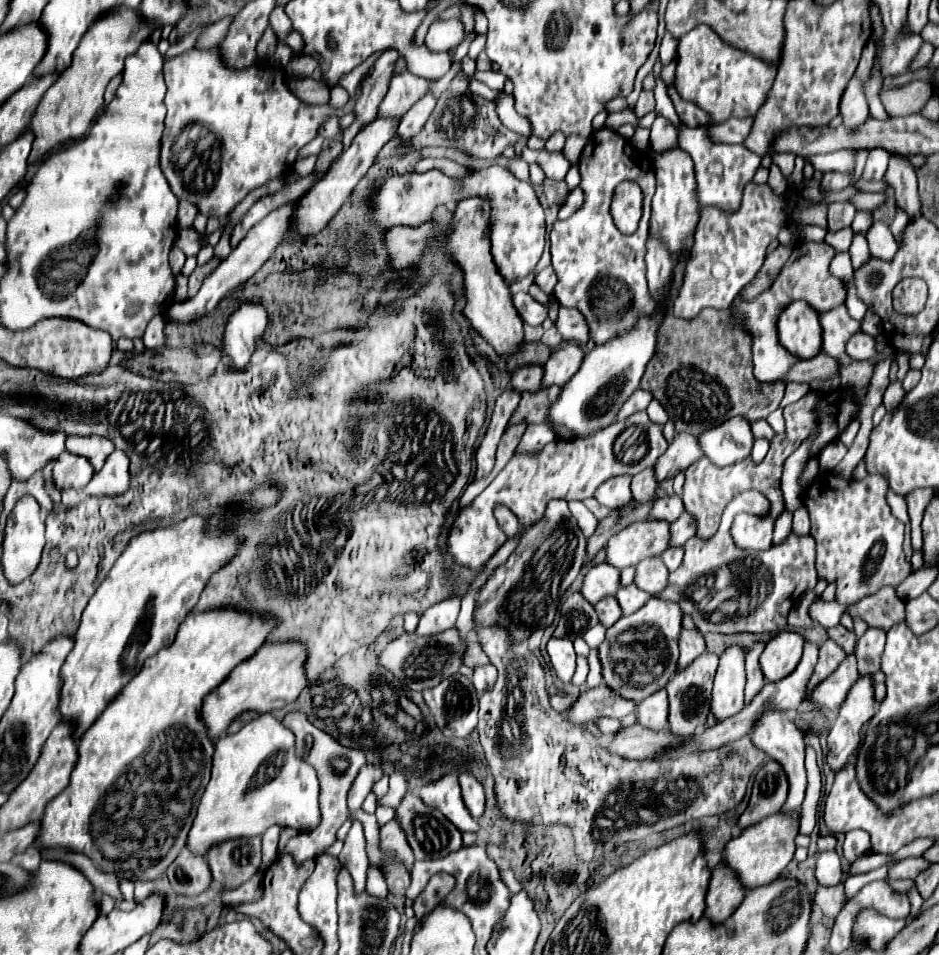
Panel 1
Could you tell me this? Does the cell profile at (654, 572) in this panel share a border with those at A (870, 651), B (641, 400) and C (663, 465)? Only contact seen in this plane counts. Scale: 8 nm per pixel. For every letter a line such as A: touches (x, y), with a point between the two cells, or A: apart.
A: apart
B: apart
C: apart

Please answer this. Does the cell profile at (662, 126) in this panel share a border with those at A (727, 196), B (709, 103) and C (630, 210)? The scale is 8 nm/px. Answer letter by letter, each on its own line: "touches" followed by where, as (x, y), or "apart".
A: touches (677, 137)
B: apart
C: apart

